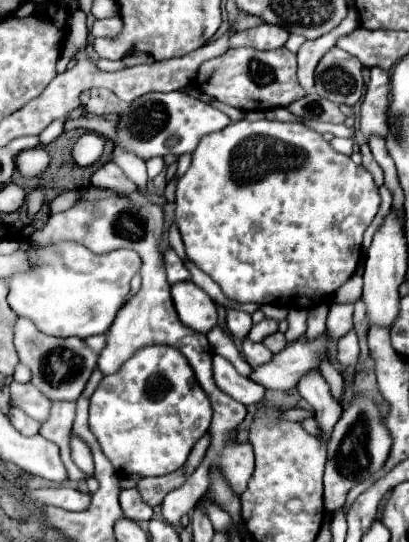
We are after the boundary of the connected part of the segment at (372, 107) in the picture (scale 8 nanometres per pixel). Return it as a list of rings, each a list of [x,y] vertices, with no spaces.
[[[379,67],[371,69],[371,83],[361,101],[361,119],[359,119],[359,129],[365,141],[369,141],[373,135],[379,135],[383,139],[387,137],[389,93],[391,93],[389,71],[383,71]]]

